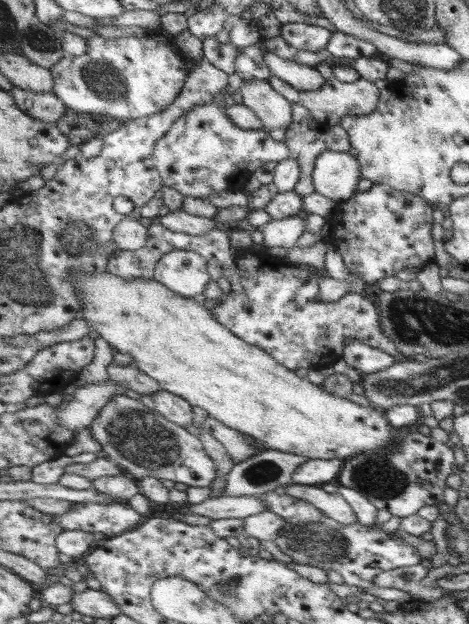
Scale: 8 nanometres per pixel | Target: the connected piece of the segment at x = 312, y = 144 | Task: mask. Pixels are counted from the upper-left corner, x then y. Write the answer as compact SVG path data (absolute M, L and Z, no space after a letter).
M293 103L293 120L286 129L284 141L290 148L291 157L300 164L301 178L295 190L304 197L316 192L313 182L315 161L327 150L325 133L329 127L327 122L317 120L306 106Z

